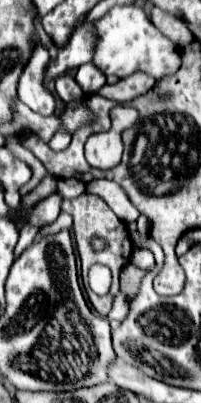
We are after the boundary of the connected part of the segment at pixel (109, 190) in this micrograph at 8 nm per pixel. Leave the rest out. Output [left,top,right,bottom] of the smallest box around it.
[86,180,140,222]

